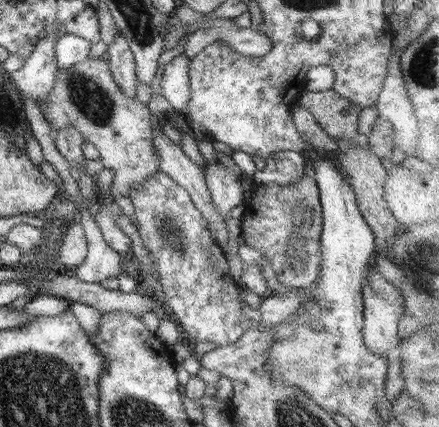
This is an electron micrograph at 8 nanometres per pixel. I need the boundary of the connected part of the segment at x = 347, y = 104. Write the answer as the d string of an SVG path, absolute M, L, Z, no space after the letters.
M332 88L321 92L303 90L299 103L313 114L319 126L331 138L354 141L358 134L358 116L362 106Z

